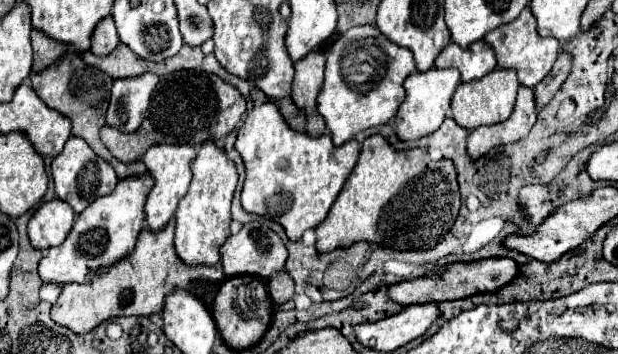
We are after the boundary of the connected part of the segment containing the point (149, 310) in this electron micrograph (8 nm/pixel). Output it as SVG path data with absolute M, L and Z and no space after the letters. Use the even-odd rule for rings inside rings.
M171 221L161 233L143 231L135 245L135 251L113 265L109 271L99 271L89 283L69 283L63 285L63 291L57 303L51 307L51 319L77 335L93 331L99 323L135 315L147 317L161 313L165 307L165 297L175 289L187 289L191 281L215 281L221 283L225 273L221 265L215 267L187 267L175 253L173 247L175 221Z

